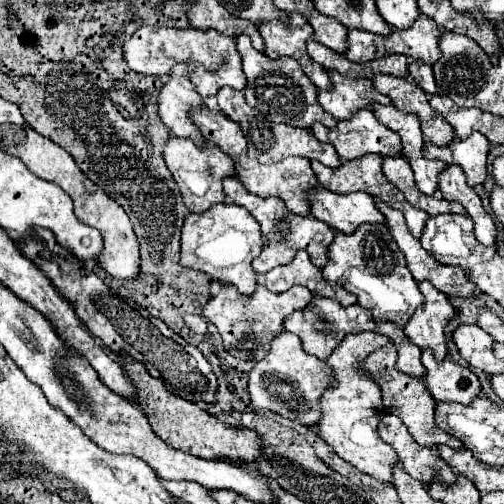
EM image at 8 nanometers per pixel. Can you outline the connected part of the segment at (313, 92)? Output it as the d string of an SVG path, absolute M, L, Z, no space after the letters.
M238 35L238 53L242 57L242 69L248 79L248 87L244 91L250 107L262 111L274 123L286 123L300 129L310 129L316 121L326 125L328 129L336 127L336 119L322 109L318 103L318 89L310 83L310 79L302 73L300 65L294 59L270 59L268 55L256 51L248 39L248 35Z

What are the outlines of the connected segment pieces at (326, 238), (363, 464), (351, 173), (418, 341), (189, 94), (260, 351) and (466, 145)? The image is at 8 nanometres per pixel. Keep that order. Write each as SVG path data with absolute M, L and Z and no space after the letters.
M230 177L230 179L224 179L224 193L226 197L234 203L234 205L240 205L244 207L246 211L250 211L250 215L260 223L262 227L262 235L266 239L266 245L262 249L262 253L254 259L252 267L256 273L264 275L268 273L270 269L278 267L278 265L286 265L286 263L292 263L296 251L300 249L306 249L310 253L310 259L316 267L324 267L328 263L328 247L332 245L334 241L334 229L330 229L326 223L314 219L314 217L298 217L290 211L286 211L284 203L280 199L262 199L258 195L252 195L246 191L246 187L236 179L236 177Z
M356 333L356 335L346 335L342 343L334 349L330 359L326 363L334 369L334 375L338 379L338 385L326 391L320 399L322 405L322 419L318 423L320 437L350 465L360 469L362 473L382 481L382 483L392 483L392 469L398 465L398 455L390 445L386 445L380 435L376 433L376 427L380 419L386 415L382 397L380 397L380 387L378 383L366 375L358 367L374 349L386 345L388 341L380 333Z
M364 155L364 159L354 159L354 161L350 161L350 163L342 163L338 169L330 169L330 167L318 163L318 161L312 161L312 169L314 169L314 173L316 173L320 185L322 185L324 189L332 191L332 193L346 195L346 193L354 193L354 191L364 191L364 193L368 193L368 195L372 195L372 197L382 199L388 207L394 207L394 209L402 211L404 217L406 217L406 223L410 225L412 235L414 235L416 239L420 239L420 235L422 235L422 231L424 231L424 225L426 225L426 221L428 221L428 213L424 213L422 209L418 209L418 207L406 203L404 195L388 183L388 179L386 179L384 173L382 173L382 157L380 157L380 155Z
M422 281L418 287L426 301L422 307L418 307L416 315L410 317L404 333L414 345L420 349L430 349L438 361L444 361L448 355L444 327L454 317L454 307L450 305L448 295L438 291L430 281Z
M180 63L178 67L174 67L174 73L164 83L158 97L160 119L172 135L180 139L190 139L198 147L204 147L204 137L190 119L190 109L206 105L206 101L198 95L192 81L188 79L188 69L188 63Z
M258 285L258 291L250 299L238 295L234 287L222 287L220 293L204 307L204 317L218 327L218 333L222 335L224 347L230 355L244 361L260 361L270 353L270 343L274 337L284 331L284 319L294 311L304 309L312 297L314 295L306 287L292 287L284 293L270 293L266 287Z
M472 133L464 141L454 139L450 147L434 147L432 143L424 145L426 159L440 159L448 165L462 167L470 187L478 187L486 181L488 151L490 151L490 141L480 133Z

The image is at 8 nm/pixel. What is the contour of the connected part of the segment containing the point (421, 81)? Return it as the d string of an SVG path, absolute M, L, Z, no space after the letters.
M410 61L408 71L410 71L410 73L408 73L410 79L412 79L422 91L426 91L428 95L438 95L436 83L434 83L434 75L432 75L432 67L430 67L430 65L418 63L418 61Z

